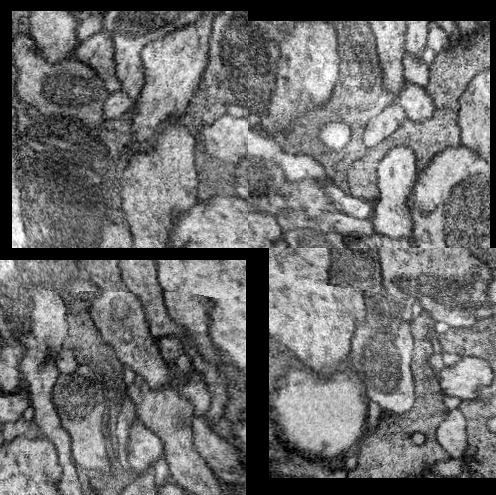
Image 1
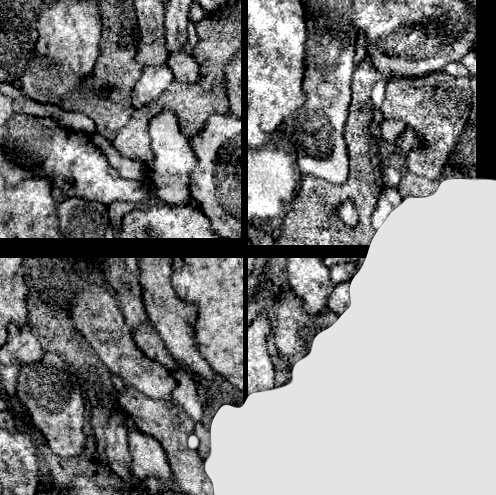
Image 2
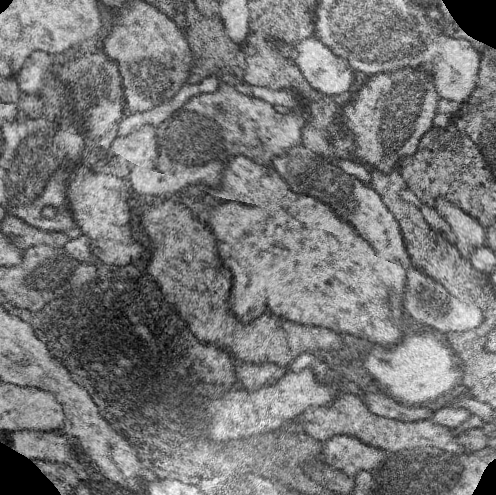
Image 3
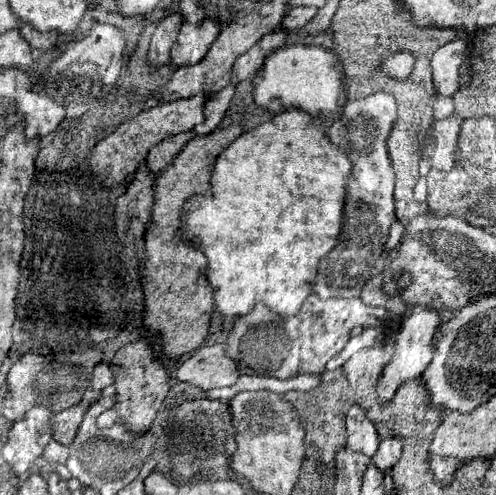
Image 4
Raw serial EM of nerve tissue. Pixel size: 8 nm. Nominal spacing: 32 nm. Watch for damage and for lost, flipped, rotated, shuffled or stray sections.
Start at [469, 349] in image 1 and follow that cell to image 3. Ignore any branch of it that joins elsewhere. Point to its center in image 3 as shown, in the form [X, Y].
[445, 160]

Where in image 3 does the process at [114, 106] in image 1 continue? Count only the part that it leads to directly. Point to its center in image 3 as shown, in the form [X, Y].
[78, 248]

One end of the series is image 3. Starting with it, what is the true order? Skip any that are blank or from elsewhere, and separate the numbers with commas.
3, 4, 2, 1

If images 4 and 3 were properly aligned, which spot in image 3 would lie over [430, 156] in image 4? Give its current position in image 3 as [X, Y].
[434, 216]

